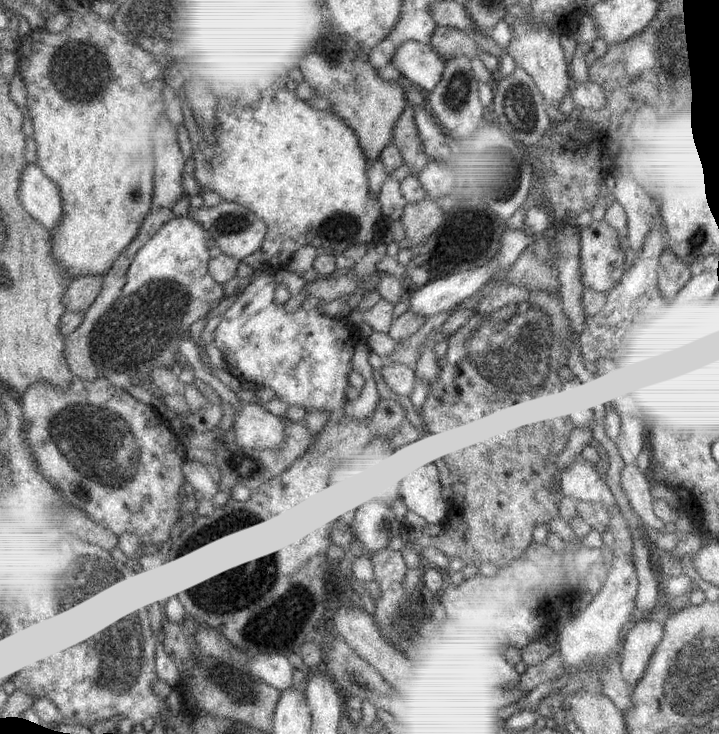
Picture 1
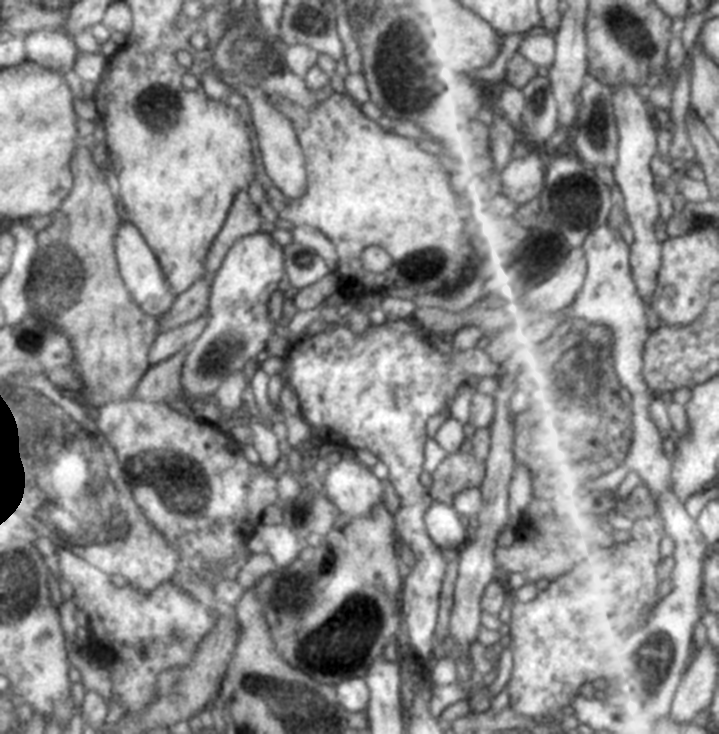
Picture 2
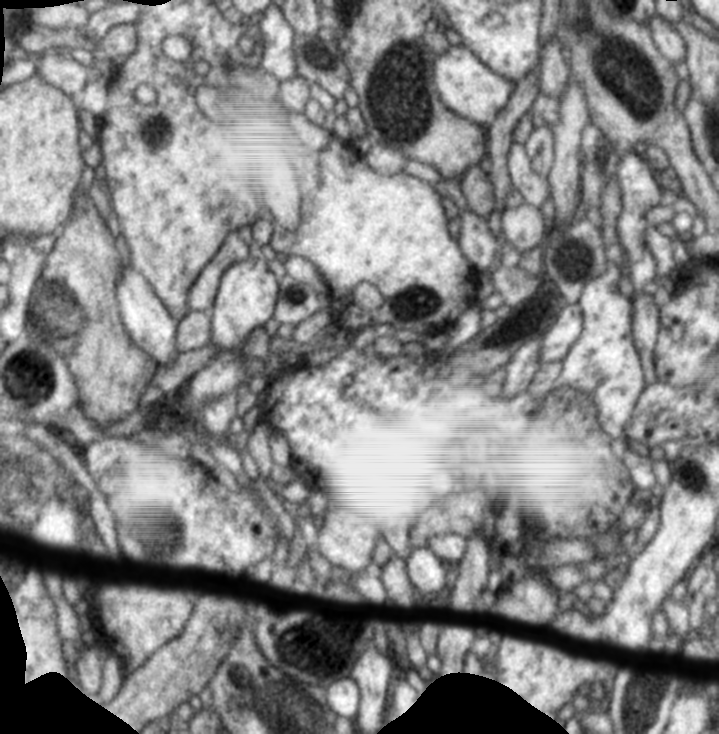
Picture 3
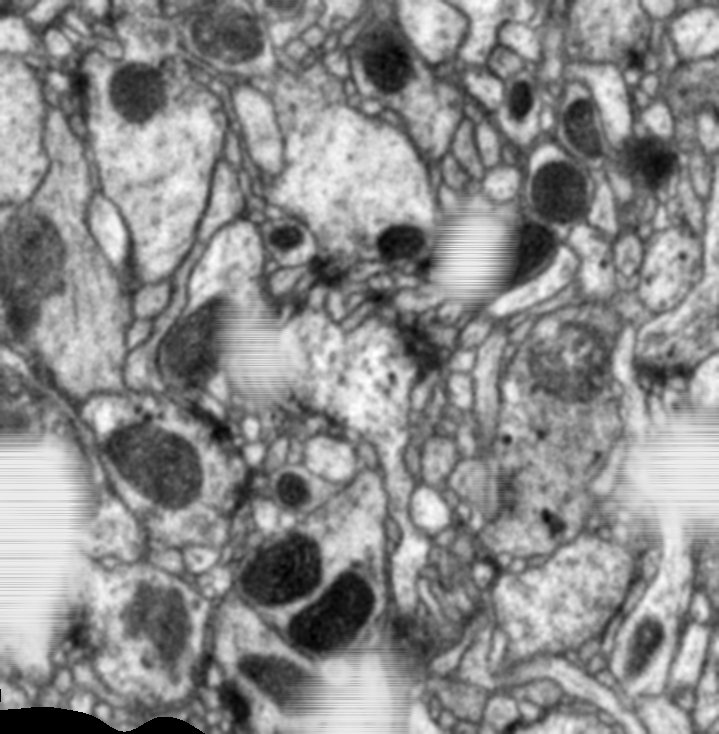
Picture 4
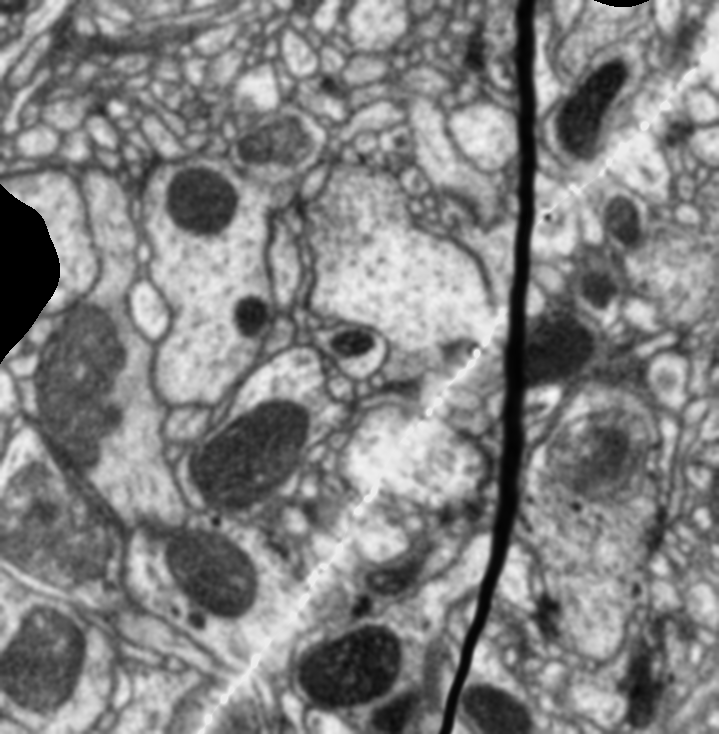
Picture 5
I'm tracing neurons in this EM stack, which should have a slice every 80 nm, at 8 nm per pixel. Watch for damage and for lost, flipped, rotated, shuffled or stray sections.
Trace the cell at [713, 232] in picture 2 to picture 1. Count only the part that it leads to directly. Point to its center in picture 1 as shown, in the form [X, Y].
[601, 261]

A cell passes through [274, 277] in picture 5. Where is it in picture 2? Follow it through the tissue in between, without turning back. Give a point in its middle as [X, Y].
[244, 220]

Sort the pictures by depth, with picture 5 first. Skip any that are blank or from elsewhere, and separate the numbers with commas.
5, 1, 4, 2, 3

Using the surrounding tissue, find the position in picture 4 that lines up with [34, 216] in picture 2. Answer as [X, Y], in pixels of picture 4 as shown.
[15, 199]

